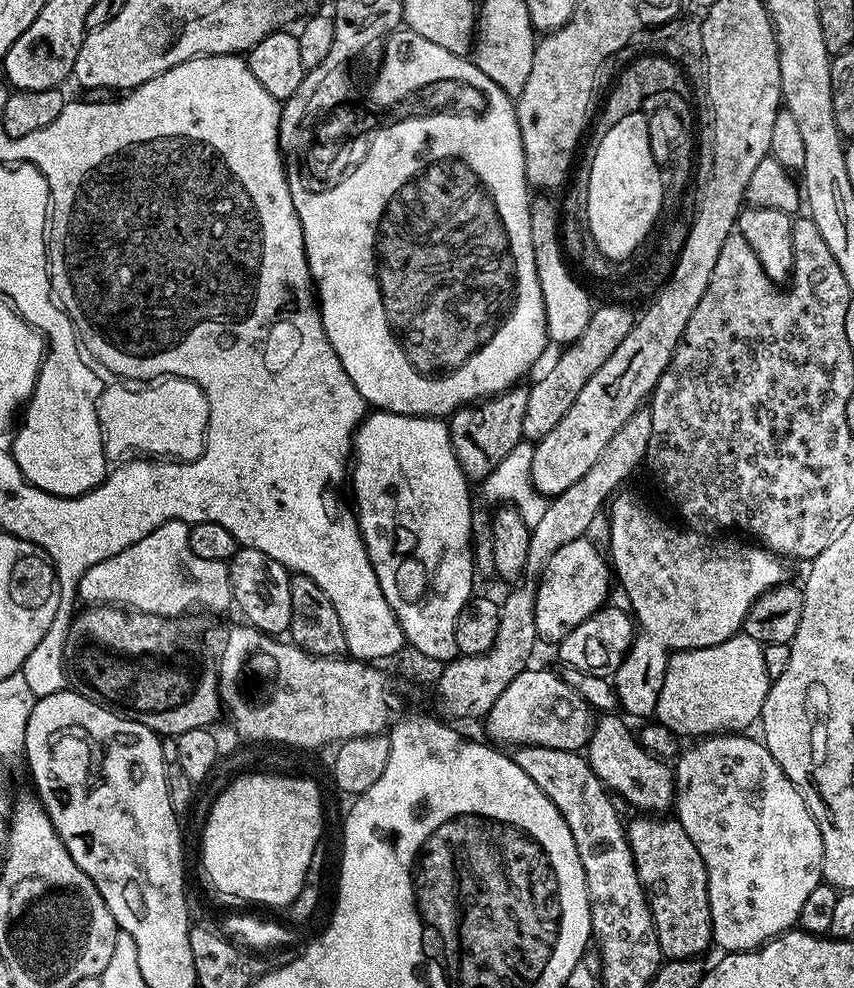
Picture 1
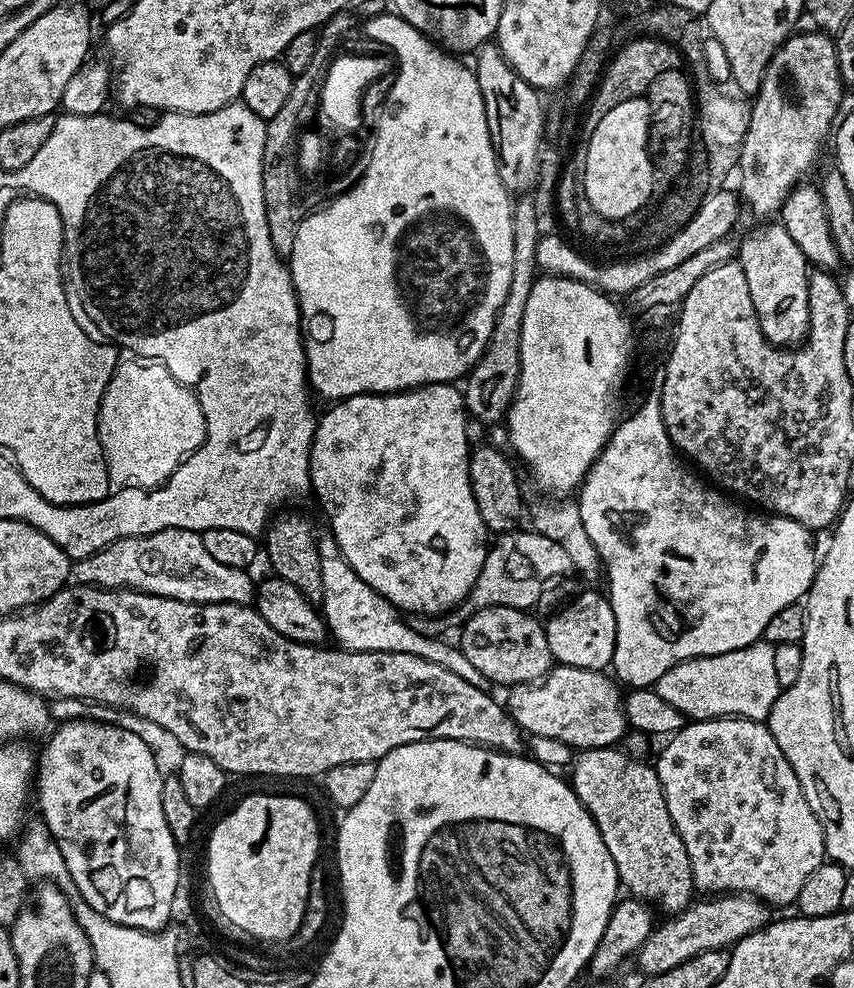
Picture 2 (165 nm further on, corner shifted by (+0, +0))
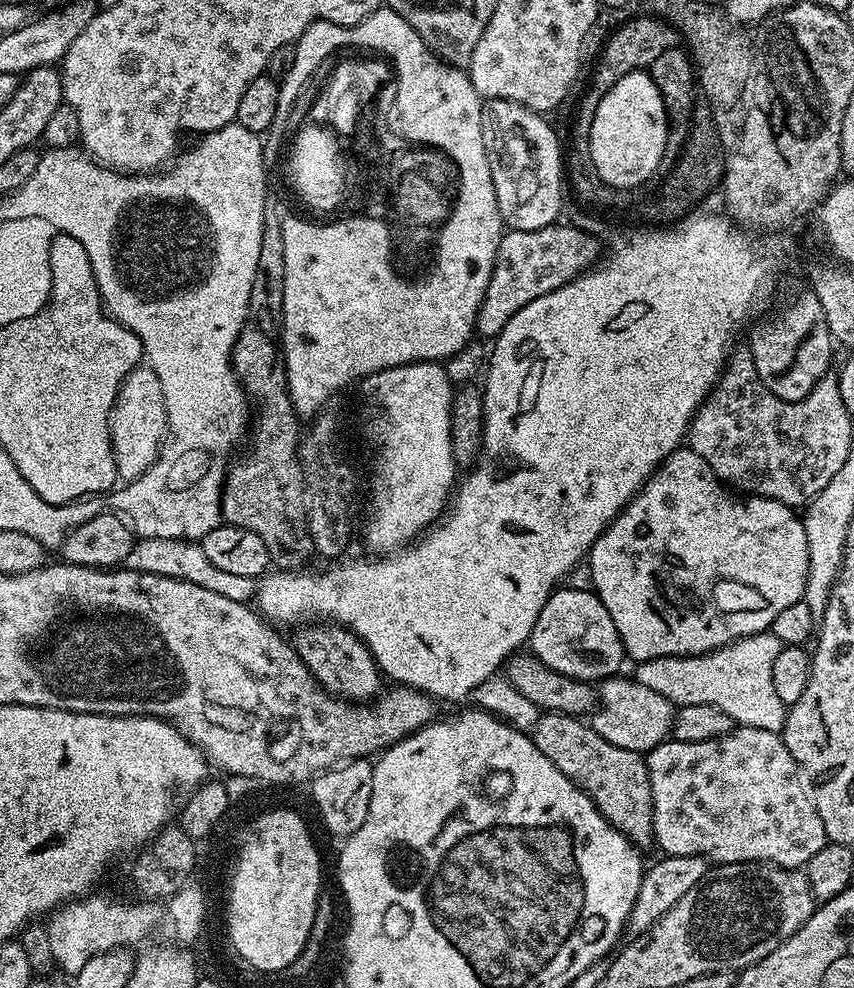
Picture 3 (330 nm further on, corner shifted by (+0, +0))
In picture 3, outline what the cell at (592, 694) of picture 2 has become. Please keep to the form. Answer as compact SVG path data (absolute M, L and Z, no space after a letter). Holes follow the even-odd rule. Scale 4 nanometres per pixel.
M617 674L601 680L598 684L598 703L591 713L592 729L606 742L614 746L622 746L622 750L634 750L647 754L657 748L672 734L672 720L676 716L676 708L662 694L654 694L650 686L642 686L635 678Z

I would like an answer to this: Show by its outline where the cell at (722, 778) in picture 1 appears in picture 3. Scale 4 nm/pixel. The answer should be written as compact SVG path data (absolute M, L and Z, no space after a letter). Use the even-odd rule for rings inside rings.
M737 726L730 734L722 738L714 738L708 742L678 742L671 738L664 741L657 748L647 753L648 773L652 787L652 805L654 806L654 844L666 856L702 856L713 865L737 864L747 860L765 860L768 864L777 864L783 868L803 869L822 850L826 843L822 818L818 818L818 810L814 810L812 800L808 796L808 789L800 774L800 767L794 762L790 750L786 750L783 735L770 730L745 728Z

